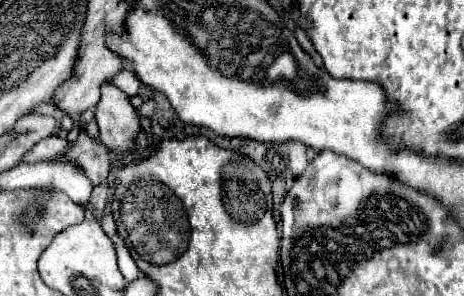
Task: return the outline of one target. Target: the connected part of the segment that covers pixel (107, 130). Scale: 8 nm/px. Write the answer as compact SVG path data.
M111 82L101 86L101 100L95 108L95 120L101 130L99 140L117 156L135 150L133 138L139 134L137 110L129 104L129 96Z

